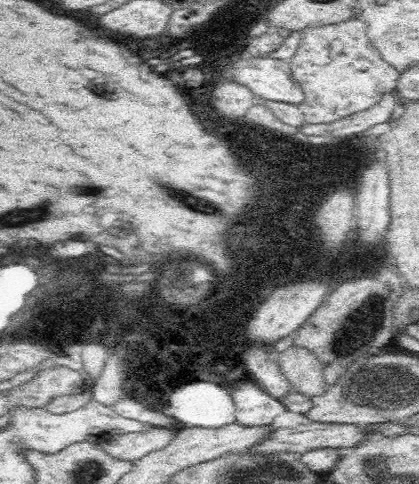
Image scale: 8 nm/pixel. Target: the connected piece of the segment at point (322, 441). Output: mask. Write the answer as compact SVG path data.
M304 422L294 428L280 427L270 440L256 446L258 451L290 451L298 454L318 447L352 449L366 436L356 424L322 424Z

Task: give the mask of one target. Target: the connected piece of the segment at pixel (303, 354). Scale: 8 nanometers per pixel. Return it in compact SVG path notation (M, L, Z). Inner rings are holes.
M282 338L274 341L272 346L278 348L282 374L288 379L291 387L306 395L321 393L326 388L326 381L322 375L323 363L308 350L296 348L288 344L289 339Z

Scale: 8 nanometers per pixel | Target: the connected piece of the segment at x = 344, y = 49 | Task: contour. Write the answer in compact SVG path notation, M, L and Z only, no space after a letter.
M350 18L338 24L326 25L318 28L301 29L302 40L294 59L289 61L289 66L295 82L305 95L304 104L297 106L302 114L303 123L308 125L332 124L362 112L376 104L382 96L398 88L399 76L392 68L381 60L380 55L369 41L364 20Z

